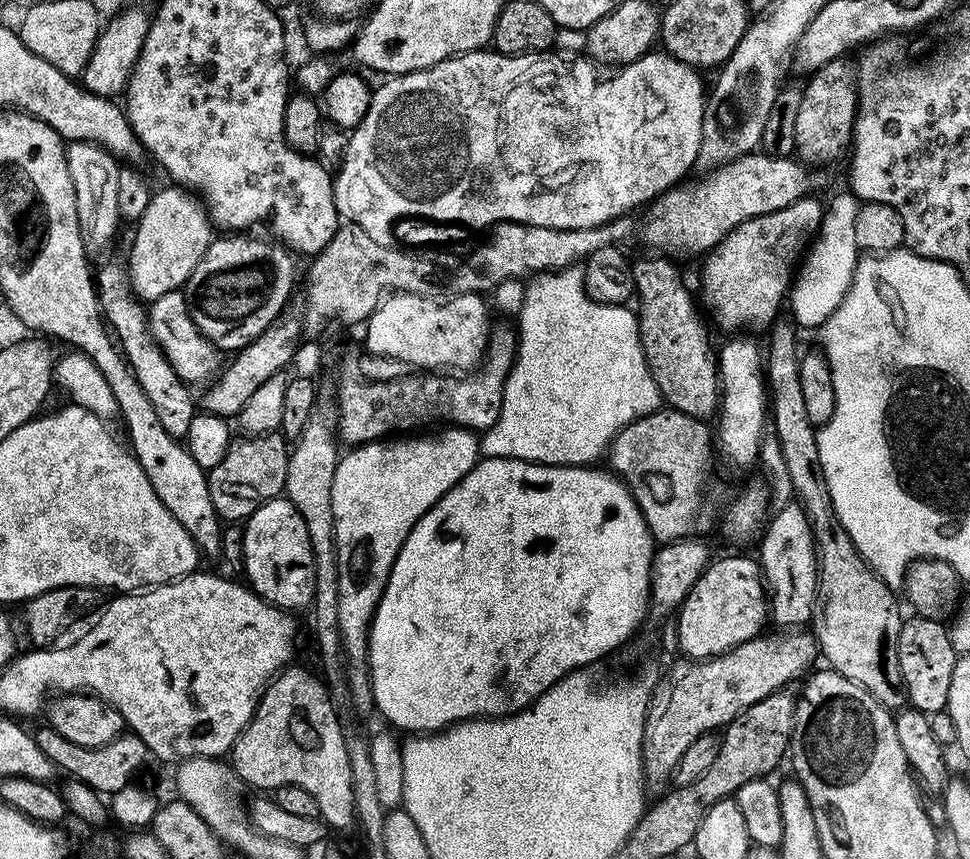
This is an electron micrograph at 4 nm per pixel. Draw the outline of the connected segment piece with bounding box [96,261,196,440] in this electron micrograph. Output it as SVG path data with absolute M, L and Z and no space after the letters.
M120 261L110 262L96 272L97 296L100 298L101 313L109 327L113 330L121 352L128 360L132 373L139 380L139 385L150 399L161 425L172 437L182 440L189 432L190 422L196 413L196 400L192 398L189 385L171 366L164 352L158 347L149 329L147 309L136 298L130 287L129 271Z

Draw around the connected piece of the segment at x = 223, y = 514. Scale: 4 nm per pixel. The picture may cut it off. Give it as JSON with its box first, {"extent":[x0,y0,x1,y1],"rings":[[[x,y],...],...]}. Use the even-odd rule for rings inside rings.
{"extent":[207,432,291,521],"rings":[[[278,432],[233,443],[225,458],[207,473],[208,489],[216,515],[223,521],[247,519],[260,504],[277,499],[287,487],[291,473],[290,453]]]}

